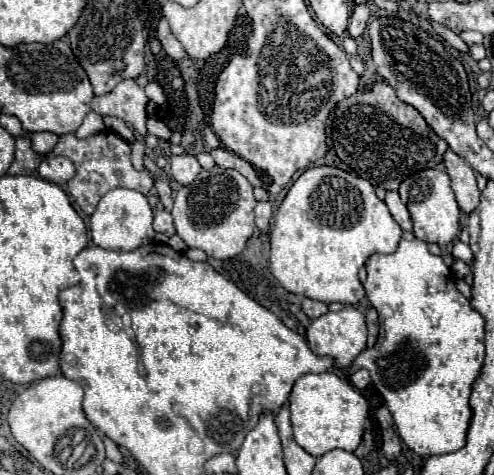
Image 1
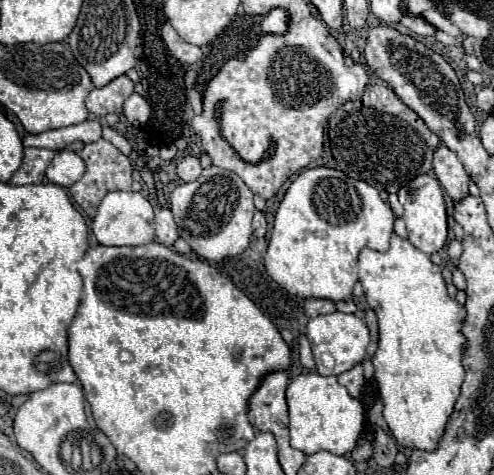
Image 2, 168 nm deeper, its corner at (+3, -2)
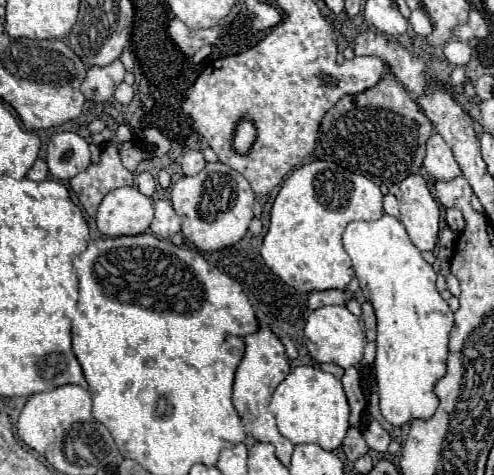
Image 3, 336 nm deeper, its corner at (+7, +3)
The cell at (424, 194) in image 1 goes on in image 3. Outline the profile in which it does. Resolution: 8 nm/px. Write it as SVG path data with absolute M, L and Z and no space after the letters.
M411 174L399 183L397 195L401 224L405 226L411 242L421 250L433 250L439 234L439 206L429 192L423 176Z

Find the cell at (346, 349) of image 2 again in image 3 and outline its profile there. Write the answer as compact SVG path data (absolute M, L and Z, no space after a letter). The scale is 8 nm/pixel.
M323 306L313 310L307 318L303 332L305 332L305 338L309 340L309 354L317 362L333 362L341 368L359 366L367 340L359 324L359 318L353 316L345 306Z

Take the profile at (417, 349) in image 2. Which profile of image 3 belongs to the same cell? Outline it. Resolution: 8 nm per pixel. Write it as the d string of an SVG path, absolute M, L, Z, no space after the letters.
M387 214L375 222L351 222L343 234L343 246L353 260L363 296L373 304L377 316L375 378L379 386L381 414L395 428L403 428L413 420L429 420L439 406L439 398L433 388L447 372L447 344L453 328L453 310L435 288L435 270L411 244L403 224Z

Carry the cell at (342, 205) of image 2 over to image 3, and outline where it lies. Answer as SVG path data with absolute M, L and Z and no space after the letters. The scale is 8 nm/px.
M311 162L297 168L281 186L273 208L271 208L271 226L265 234L261 256L265 264L291 288L297 292L315 292L315 290L345 290L355 276L351 258L343 248L343 232L349 222L355 220L379 220L383 216L383 194L379 186L367 180L361 174L343 170L335 162Z

